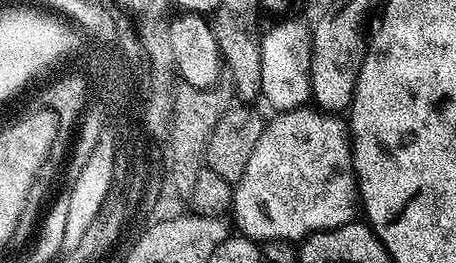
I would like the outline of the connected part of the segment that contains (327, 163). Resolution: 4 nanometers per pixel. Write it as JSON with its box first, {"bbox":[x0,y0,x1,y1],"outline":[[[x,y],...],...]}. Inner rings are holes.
{"bbox":[230,109,357,241],"outline":[[[296,109],[284,111],[276,114],[275,120],[268,122],[261,133],[261,141],[253,148],[253,154],[249,157],[249,165],[245,165],[245,173],[234,184],[231,196],[230,214],[235,215],[235,223],[238,234],[248,235],[250,239],[262,241],[264,239],[289,239],[292,241],[302,241],[314,231],[328,231],[334,227],[340,227],[352,222],[357,215],[357,184],[355,182],[355,164],[353,162],[353,140],[349,134],[349,127],[342,118],[334,117],[332,114],[325,114],[315,109]]]}

